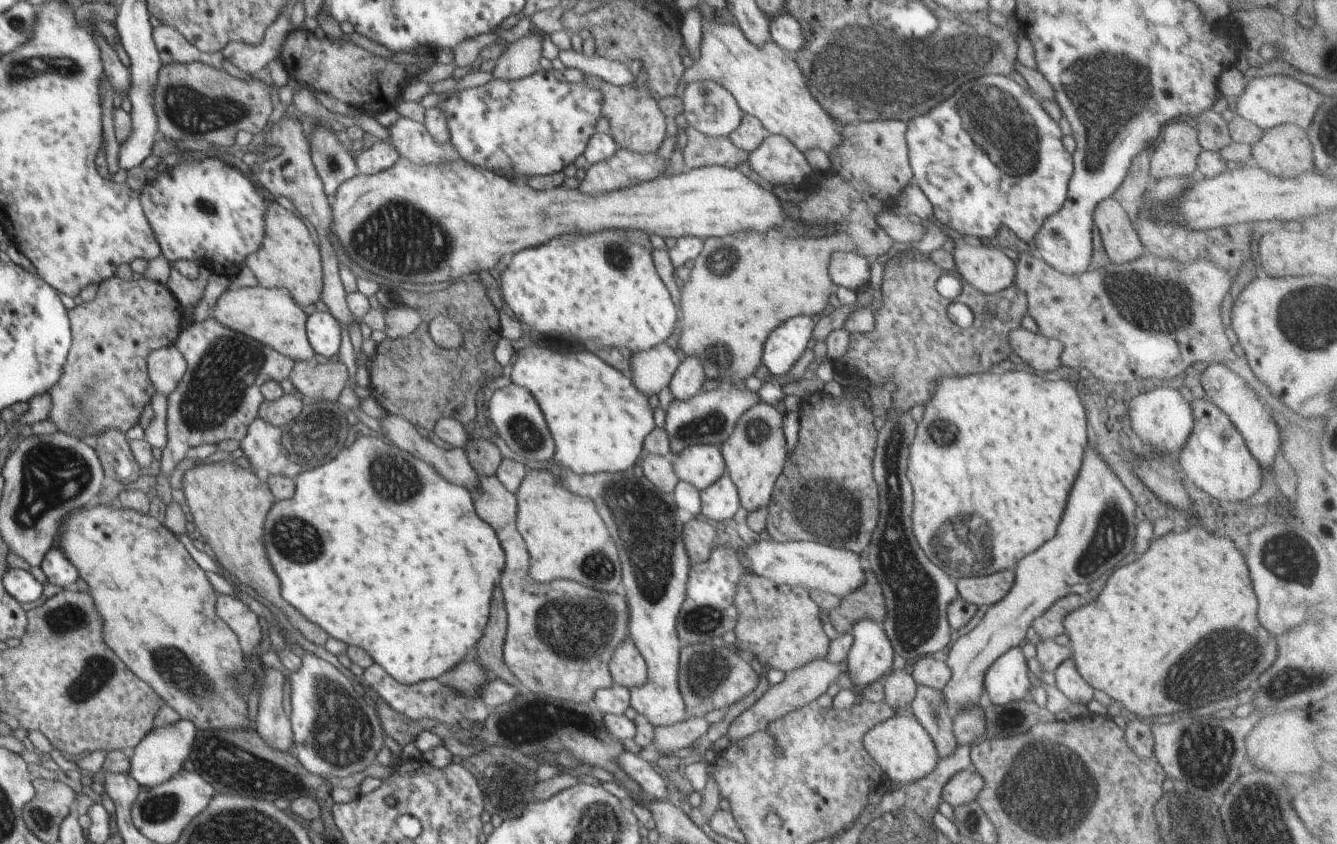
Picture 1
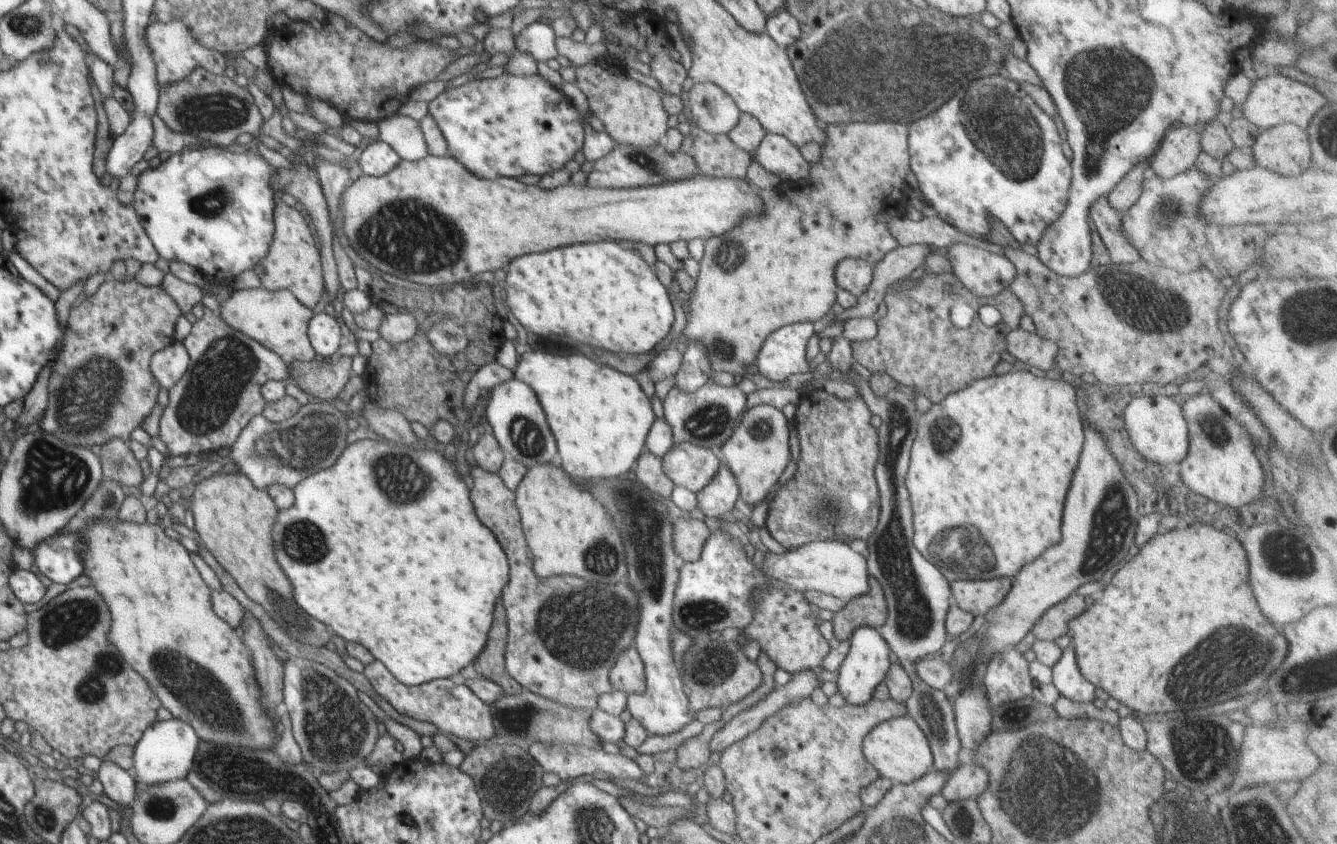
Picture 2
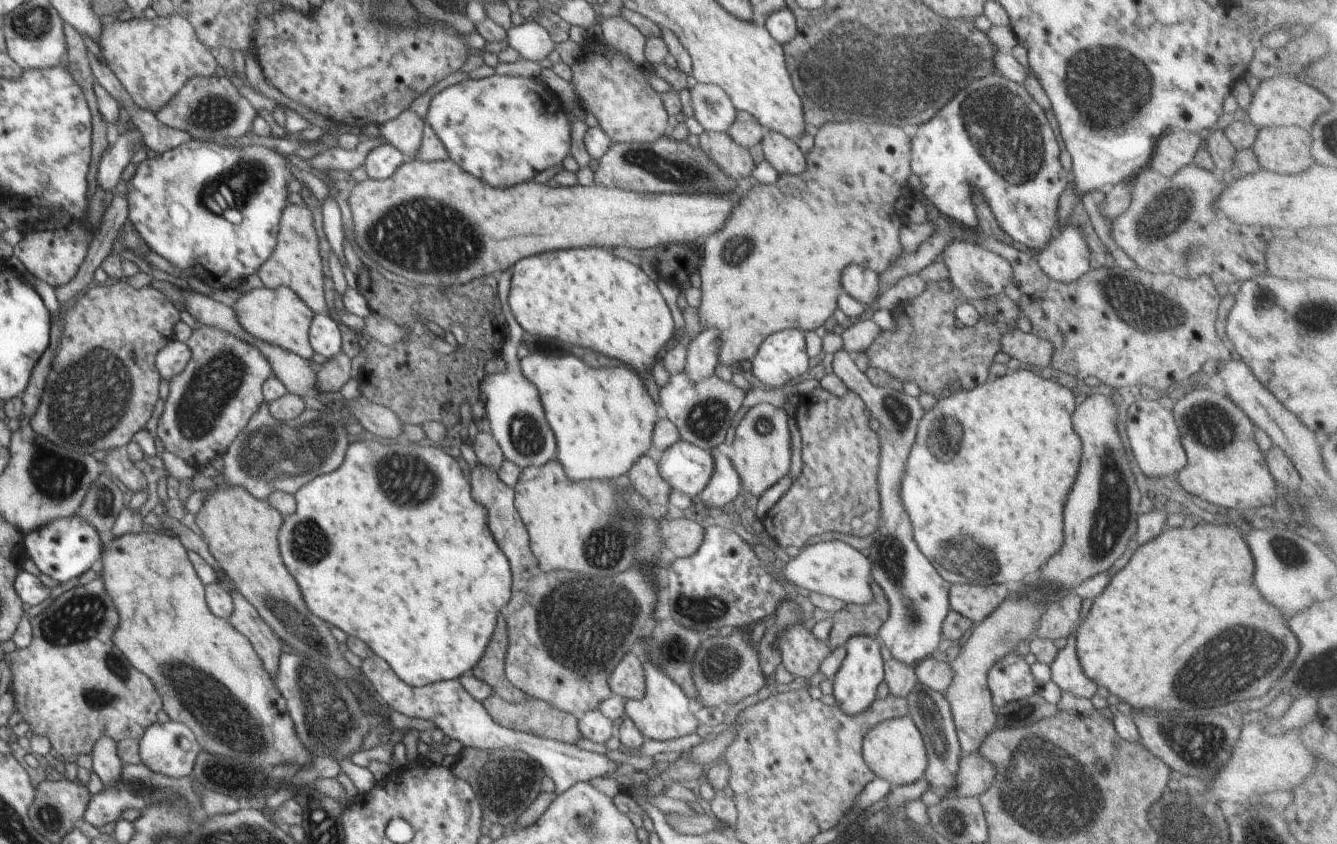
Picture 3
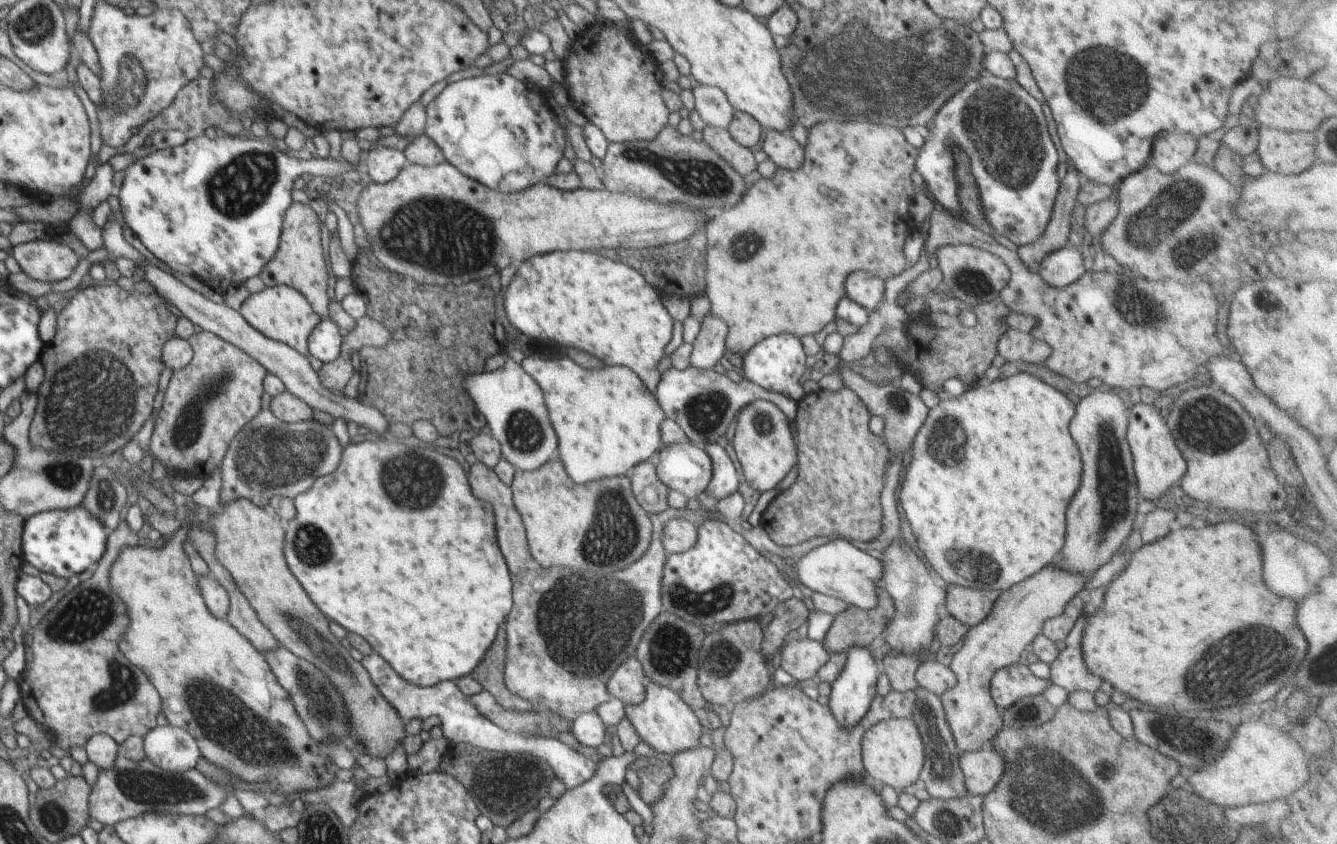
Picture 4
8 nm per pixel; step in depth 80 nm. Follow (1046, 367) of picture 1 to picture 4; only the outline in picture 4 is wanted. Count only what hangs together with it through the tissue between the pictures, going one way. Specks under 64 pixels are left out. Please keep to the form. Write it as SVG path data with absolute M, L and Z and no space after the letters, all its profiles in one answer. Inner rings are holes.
M1008 329L997 344L997 352L1006 362L1044 363L1052 349L1044 341L1036 340L1031 333Z

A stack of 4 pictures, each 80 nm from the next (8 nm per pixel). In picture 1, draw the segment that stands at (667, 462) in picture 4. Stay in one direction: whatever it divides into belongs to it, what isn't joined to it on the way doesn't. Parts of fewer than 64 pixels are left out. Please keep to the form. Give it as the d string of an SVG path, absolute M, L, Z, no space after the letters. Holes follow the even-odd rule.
M718 443L688 445L669 459L679 480L695 486L699 491L708 488L726 472Z

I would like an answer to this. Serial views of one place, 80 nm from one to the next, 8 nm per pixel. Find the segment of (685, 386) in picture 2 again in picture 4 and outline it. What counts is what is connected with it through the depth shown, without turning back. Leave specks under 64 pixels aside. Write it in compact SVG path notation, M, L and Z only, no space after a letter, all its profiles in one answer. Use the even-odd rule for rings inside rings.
M708 313L692 344L691 366L697 369L712 369L725 354L725 340L728 331L727 322Z

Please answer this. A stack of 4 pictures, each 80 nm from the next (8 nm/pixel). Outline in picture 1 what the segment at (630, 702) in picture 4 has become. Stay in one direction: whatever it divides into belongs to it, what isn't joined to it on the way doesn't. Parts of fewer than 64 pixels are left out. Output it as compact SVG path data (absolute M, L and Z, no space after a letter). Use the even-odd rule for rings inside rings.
M626 640L617 646L611 655L609 671L612 682L628 690L641 687L647 679L646 661L631 640Z

